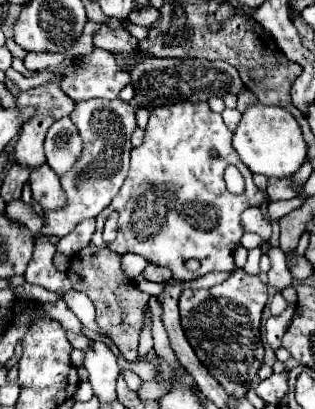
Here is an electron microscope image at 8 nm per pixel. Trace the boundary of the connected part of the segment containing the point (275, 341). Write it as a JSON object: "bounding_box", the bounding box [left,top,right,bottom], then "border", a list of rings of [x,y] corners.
{"bounding_box":[265,303,295,349],"border":[[[289,303],[287,309],[281,315],[267,319],[267,325],[265,325],[265,329],[267,329],[267,341],[269,341],[269,345],[273,349],[281,347],[281,335],[285,333],[285,327],[289,327],[289,323],[293,319],[293,313],[295,313],[295,303]]]}

